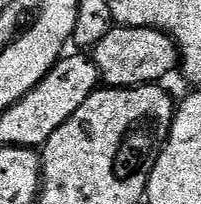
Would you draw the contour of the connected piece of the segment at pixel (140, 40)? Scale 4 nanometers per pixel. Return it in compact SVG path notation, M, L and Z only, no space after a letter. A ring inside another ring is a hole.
M114 25L107 36L92 49L94 64L98 67L101 82L107 87L145 87L162 81L165 75L177 72L180 67L180 52L171 35L165 35L151 27L120 27Z

